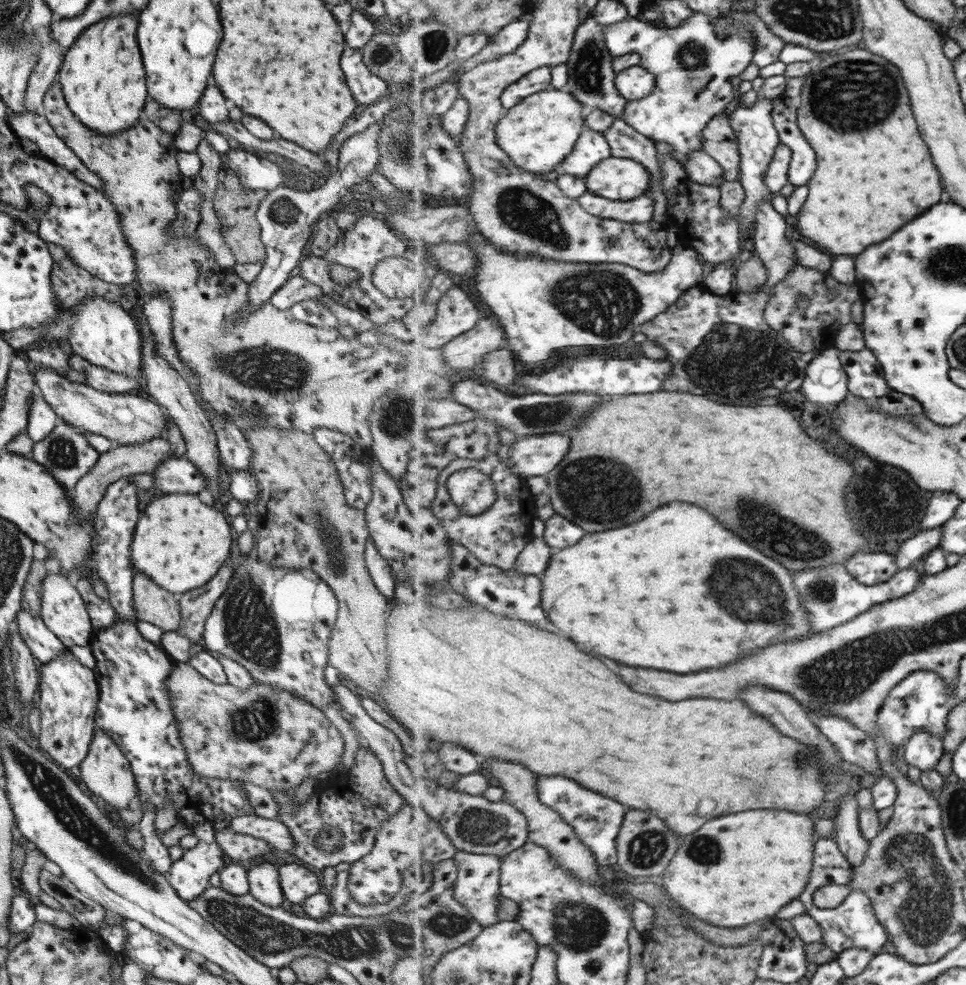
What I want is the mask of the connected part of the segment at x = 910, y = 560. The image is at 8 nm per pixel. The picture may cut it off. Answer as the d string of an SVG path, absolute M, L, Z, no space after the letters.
M943 527L911 535L911 540L907 540L903 548L898 548L895 556L900 570L913 566L916 560L937 549L941 545L941 537L943 537L941 533L943 533Z

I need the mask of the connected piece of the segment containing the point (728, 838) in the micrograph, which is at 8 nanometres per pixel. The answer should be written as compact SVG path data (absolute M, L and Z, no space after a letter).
M749 810L721 816L707 822L697 834L685 836L683 848L677 852L673 866L668 866L660 878L670 896L691 915L715 926L741 928L773 916L805 892L812 880L816 854L815 826L808 814L788 810Z

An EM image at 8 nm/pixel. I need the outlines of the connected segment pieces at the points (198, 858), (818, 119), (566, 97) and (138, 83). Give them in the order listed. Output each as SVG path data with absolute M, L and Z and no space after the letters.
M197 823L192 828L197 844L170 864L165 877L180 899L190 901L199 896L212 874L223 866L223 851L214 841L214 831L212 824Z
M862 45L831 52L806 75L799 106L798 123L821 158L817 174L809 182L811 194L797 216L802 235L831 250L834 256L861 254L867 246L887 240L901 226L941 202L941 174L933 164L929 146L921 138L901 70L888 58L873 54Z
M568 89L536 92L517 106L506 110L496 126L498 142L520 166L533 173L553 172L573 152L587 128L583 104Z
M133 14L102 18L81 31L65 51L58 72L65 106L82 125L100 135L125 130L142 117L147 98L145 74L135 42L137 22Z

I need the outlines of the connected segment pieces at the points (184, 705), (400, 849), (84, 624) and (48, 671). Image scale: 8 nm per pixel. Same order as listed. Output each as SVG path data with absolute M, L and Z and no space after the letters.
M174 661L173 668L169 670L164 680L164 687L170 694L170 709L174 718L174 724L178 728L178 739L181 741L182 749L185 751L185 756L192 770L193 774L198 776L206 776L207 778L217 778L221 780L243 780L251 782L266 788L268 791L273 789L288 789L289 787L297 787L303 778L315 778L319 772L328 772L331 774L331 770L335 768L335 765L340 762L340 756L343 752L343 739L339 731L329 723L329 720L323 715L319 708L315 708L312 704L305 702L302 698L289 694L284 690L278 690L274 686L267 686L266 684L257 684L253 682L245 690L238 690L234 686L231 686L227 682L217 684L206 679L197 673L188 663L181 663Z
M406 804L393 815L391 818L384 820L374 838L372 849L365 855L349 863L348 881L346 889L350 894L350 899L363 905L373 906L374 904L394 905L398 902L400 894L400 875L408 866L415 862L432 862L437 865L441 861L454 858L458 850L452 843L445 829L439 824L439 821L430 817L424 809L411 808Z
M46 573L41 582L40 619L62 642L63 646L88 646L93 635L84 602L72 585L72 579L62 573Z
M70 653L55 656L47 664L38 664L39 736L38 748L64 770L78 767L85 758L91 742L95 724L94 714L98 699L98 688L94 672L79 664Z

